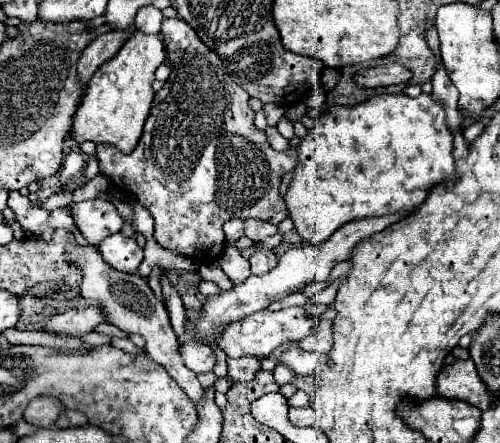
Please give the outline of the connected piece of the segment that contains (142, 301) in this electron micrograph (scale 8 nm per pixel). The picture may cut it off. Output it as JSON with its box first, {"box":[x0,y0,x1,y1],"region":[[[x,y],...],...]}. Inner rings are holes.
{"box":[69,245,203,405],"region":[[[73,245],[69,247],[69,257],[83,269],[83,281],[81,281],[81,295],[87,299],[95,299],[101,301],[105,305],[105,313],[111,325],[123,329],[125,333],[139,333],[145,337],[147,341],[147,353],[149,357],[159,363],[161,367],[167,369],[167,373],[181,385],[181,389],[189,395],[189,399],[197,405],[203,397],[203,387],[197,381],[197,375],[189,369],[185,369],[185,365],[181,363],[181,355],[179,355],[179,339],[173,333],[173,327],[169,323],[169,315],[163,307],[163,303],[153,295],[147,279],[139,277],[137,273],[121,273],[115,271],[113,267],[109,267],[101,253],[93,247],[81,247],[81,245]]]}

